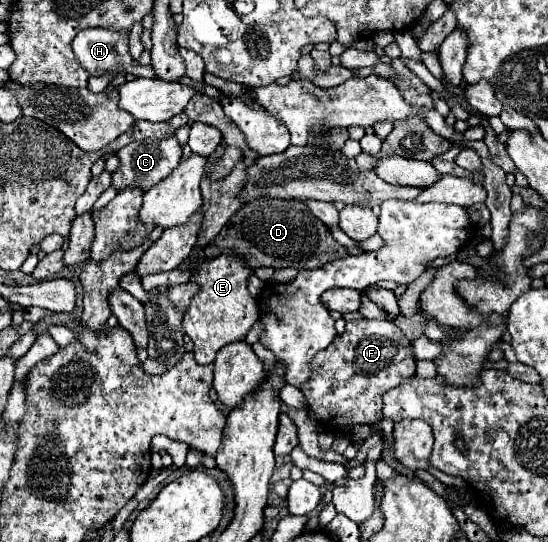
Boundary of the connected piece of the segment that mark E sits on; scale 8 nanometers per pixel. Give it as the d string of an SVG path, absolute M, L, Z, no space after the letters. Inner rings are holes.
M220 254L212 260L202 260L196 266L194 282L198 282L202 290L192 298L188 310L184 312L182 328L194 342L194 358L198 364L212 364L222 346L242 342L258 320L258 304L246 288L250 272L252 268L244 266L244 262L234 254Z

